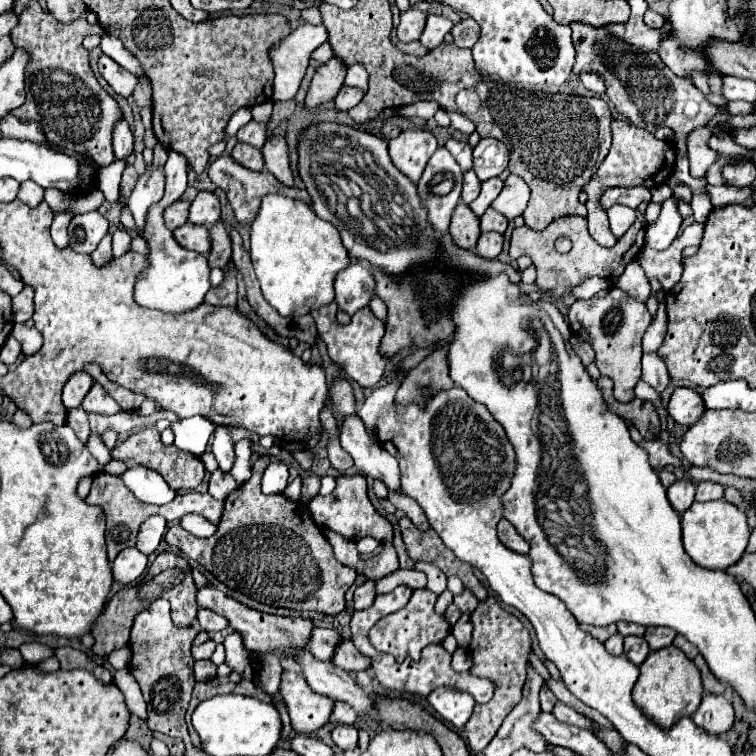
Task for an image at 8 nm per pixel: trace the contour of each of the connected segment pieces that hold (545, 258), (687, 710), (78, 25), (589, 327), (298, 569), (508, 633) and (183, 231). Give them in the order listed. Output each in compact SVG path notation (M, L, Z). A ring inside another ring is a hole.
M564 216L554 220L540 232L528 226L514 228L510 240L510 258L518 258L522 254L530 256L538 270L536 286L546 294L554 294L554 298L562 298L570 294L574 286L582 284L590 276L600 276L606 280L618 278L624 272L624 266L638 256L642 246L644 246L644 224L640 220L636 220L612 248L604 248L596 244L596 240L592 240L592 236L588 234L588 220L584 216ZM558 236L568 236L572 240L572 250L568 254L558 254L554 250L554 242L558 240Z
M674 646L660 648L648 654L648 658L640 664L640 676L632 692L634 704L650 722L660 726L662 730L672 728L684 716L692 716L700 706L702 696L704 688L700 680L700 670L692 660L686 658L686 654L680 648Z
M30 2L20 16L20 24L12 30L14 44L26 48L32 56L28 64L26 102L12 114L20 120L40 122L46 138L68 154L86 152L94 156L98 166L108 166L114 162L112 124L114 120L122 118L122 112L118 102L96 80L90 68L88 50L82 46L86 36L102 32L104 30L100 24L90 24L82 18L68 26L60 24L50 16L50 12L42 10L38 2ZM32 108L40 108L40 116L36 116Z
M612 286L588 300L576 300L570 306L568 320L572 334L584 338L594 348L600 374L608 376L614 382L614 398L618 402L630 402L634 398L634 386L640 378L642 336L652 322L646 306Z
M260 456L252 466L252 478L238 486L224 502L222 520L210 538L196 538L182 526L166 532L166 542L178 546L186 556L202 564L222 584L268 606L292 610L316 610L340 614L346 606L344 594L354 584L356 570L334 558L332 546L314 524L304 504L284 494L264 494L260 490L268 456Z
M488 596L486 600L478 602L470 620L474 626L472 640L468 646L470 654L472 654L472 662L474 662L474 666L470 668L470 674L496 682L496 692L494 692L492 700L488 704L476 704L472 718L464 726L464 738L466 738L468 746L474 752L482 752L490 744L490 740L494 738L498 728L502 726L504 718L512 712L512 708L522 698L522 686L524 686L526 672L530 666L528 656L532 652L532 640L530 640L530 634L524 628L524 624L516 616L508 614L494 596Z
M186 222L184 226L174 230L174 238L186 250L194 250L200 254L206 254L210 250L210 236L206 226L196 226Z

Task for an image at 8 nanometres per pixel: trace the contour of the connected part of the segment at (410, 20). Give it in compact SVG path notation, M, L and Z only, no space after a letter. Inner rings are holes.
M410 8L408 12L402 12L400 26L398 26L398 38L406 44L420 40L420 32L424 32L424 20L426 20L426 12L418 8Z

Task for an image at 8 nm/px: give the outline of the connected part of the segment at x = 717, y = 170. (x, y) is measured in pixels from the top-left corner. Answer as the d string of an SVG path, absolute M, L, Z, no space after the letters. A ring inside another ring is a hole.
M720 156L720 160L718 160L716 164L712 164L712 166L710 166L710 170L706 172L706 180L710 182L710 185L720 186L724 184L722 166L724 166L724 164L728 164L728 162L730 162L730 158L728 158L728 156Z

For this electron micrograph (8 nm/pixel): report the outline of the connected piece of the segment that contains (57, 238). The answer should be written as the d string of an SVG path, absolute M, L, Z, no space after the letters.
M62 210L62 212L56 212L54 214L54 222L52 222L52 228L50 228L50 234L52 234L52 240L58 248L66 248L68 246L68 224L70 220L74 218L74 214L70 210Z

